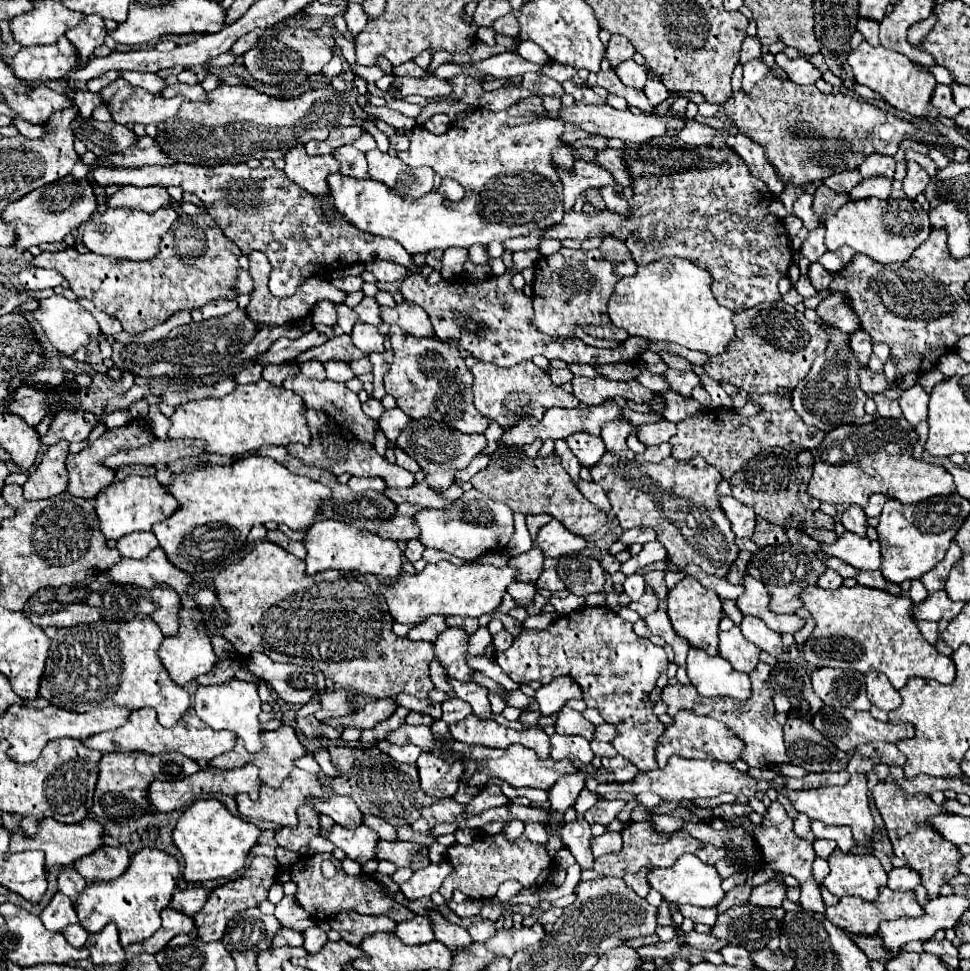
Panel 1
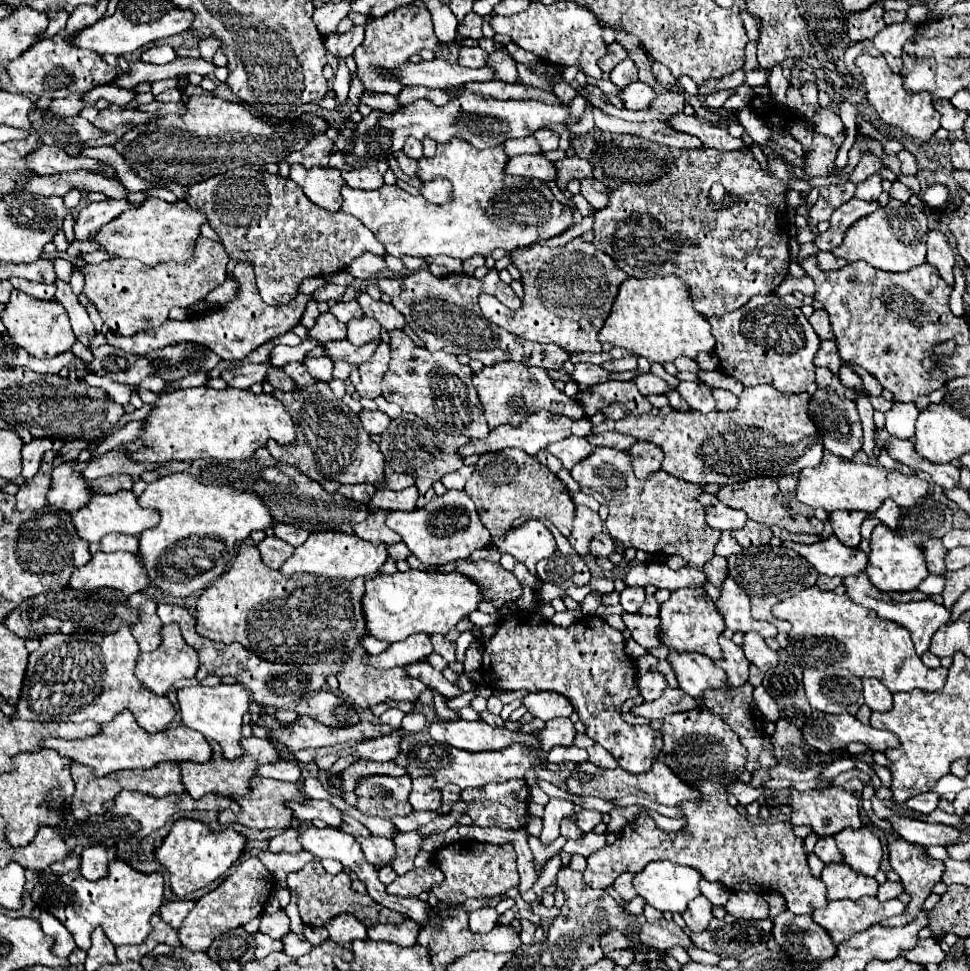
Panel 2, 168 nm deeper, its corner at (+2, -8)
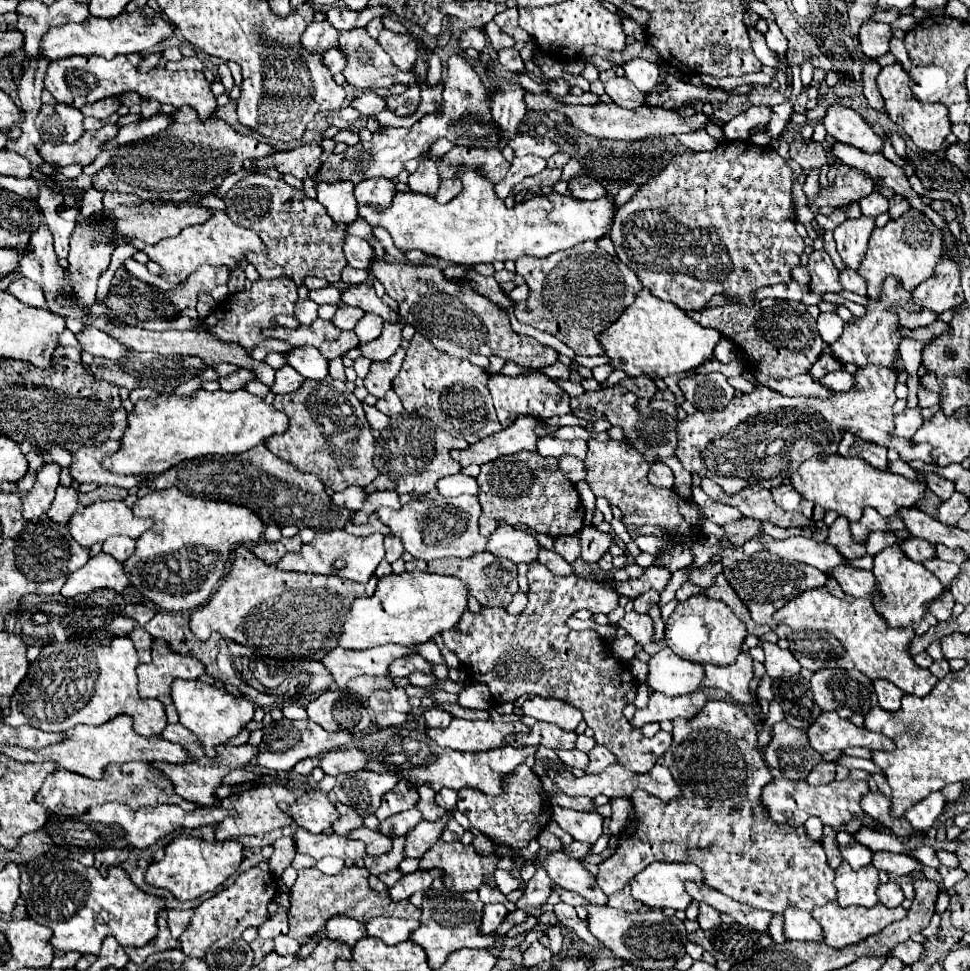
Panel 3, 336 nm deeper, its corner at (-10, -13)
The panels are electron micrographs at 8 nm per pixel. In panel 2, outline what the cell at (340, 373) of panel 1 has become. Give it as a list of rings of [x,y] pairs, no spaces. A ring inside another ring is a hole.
[[[326,356],[320,358],[304,358],[304,364],[308,368],[308,372],[318,380],[318,382],[330,382],[332,380],[332,372],[334,372],[334,362]]]

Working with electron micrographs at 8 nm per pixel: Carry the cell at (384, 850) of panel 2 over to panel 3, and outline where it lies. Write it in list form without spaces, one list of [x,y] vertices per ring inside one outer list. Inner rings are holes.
[[[366,825],[348,831],[346,837],[350,837],[350,839],[360,839],[360,841],[366,845],[366,853],[368,853],[368,855],[382,855],[382,853],[388,853],[388,851],[392,849],[392,843],[388,841],[386,835],[382,835],[382,833],[378,833],[378,831],[372,831],[372,829],[368,829]]]

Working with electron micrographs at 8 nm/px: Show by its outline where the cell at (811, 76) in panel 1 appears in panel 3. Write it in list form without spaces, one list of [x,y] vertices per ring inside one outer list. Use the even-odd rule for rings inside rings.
[[[840,105],[828,107],[824,125],[826,125],[826,131],[840,143],[848,143],[866,153],[882,153],[884,149],[882,137],[878,137],[870,129],[870,125],[852,109],[846,109]]]

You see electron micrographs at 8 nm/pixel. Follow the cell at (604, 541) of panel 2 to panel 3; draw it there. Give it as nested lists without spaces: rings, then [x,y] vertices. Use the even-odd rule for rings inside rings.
[[[584,527],[580,531],[580,557],[586,563],[596,563],[612,545],[612,535],[600,533],[596,527]]]

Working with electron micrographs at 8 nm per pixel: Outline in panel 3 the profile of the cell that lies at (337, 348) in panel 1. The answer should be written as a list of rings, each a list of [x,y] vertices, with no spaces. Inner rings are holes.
[[[384,323],[384,331],[378,339],[360,345],[362,355],[372,361],[382,361],[394,355],[394,351],[400,347],[402,341],[402,323]]]

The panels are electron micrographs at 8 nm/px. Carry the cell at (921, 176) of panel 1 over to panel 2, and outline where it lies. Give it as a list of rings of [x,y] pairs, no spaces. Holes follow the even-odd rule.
[[[896,180],[896,182],[892,184],[892,188],[890,188],[890,196],[892,196],[892,198],[898,198],[898,200],[902,200],[902,202],[908,202],[908,198],[912,196],[912,190],[910,190],[908,186],[904,186],[900,180]]]

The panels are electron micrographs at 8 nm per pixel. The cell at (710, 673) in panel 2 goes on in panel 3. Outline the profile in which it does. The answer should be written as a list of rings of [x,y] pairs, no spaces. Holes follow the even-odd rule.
[[[664,647],[648,661],[646,685],[664,695],[686,695],[700,687],[702,677],[702,665],[680,659],[670,647]]]

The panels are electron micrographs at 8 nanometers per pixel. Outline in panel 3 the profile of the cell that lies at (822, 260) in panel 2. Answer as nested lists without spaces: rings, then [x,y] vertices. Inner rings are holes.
[[[844,269],[840,273],[840,283],[844,291],[856,293],[856,295],[866,295],[866,281],[852,269]]]

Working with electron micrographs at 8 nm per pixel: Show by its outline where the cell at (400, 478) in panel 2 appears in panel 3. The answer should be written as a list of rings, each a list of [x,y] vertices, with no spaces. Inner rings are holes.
[[[378,475],[370,485],[364,487],[364,491],[366,491],[366,493],[374,493],[374,491],[384,491],[384,489],[394,489],[394,487],[396,487],[396,485],[394,485],[392,479],[388,479],[386,475]]]

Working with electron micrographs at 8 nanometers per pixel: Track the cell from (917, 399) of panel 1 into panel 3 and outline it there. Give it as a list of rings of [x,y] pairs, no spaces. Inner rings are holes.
[[[916,407],[916,409],[906,409],[904,413],[896,415],[896,417],[894,417],[894,423],[896,423],[896,425],[894,425],[892,435],[894,435],[894,437],[902,437],[902,439],[910,439],[910,437],[916,433],[916,429],[922,427],[920,407]]]

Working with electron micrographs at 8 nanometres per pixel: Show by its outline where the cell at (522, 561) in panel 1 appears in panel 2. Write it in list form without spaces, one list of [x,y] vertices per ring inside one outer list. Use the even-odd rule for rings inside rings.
[[[456,560],[440,566],[440,572],[462,572],[470,576],[486,590],[486,600],[492,602],[496,608],[500,608],[504,602],[518,600],[522,596],[522,584],[512,572],[504,570],[502,564],[492,564],[488,560],[482,562]]]

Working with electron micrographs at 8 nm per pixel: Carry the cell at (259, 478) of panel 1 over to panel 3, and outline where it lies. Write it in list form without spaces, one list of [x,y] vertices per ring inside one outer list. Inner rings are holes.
[[[176,487],[148,493],[134,503],[132,511],[136,517],[150,517],[154,525],[138,537],[134,555],[122,563],[126,577],[146,599],[170,613],[192,613],[204,605],[228,573],[226,565],[234,559],[236,545],[258,543],[264,531],[262,521],[250,509],[226,501],[196,499]]]

